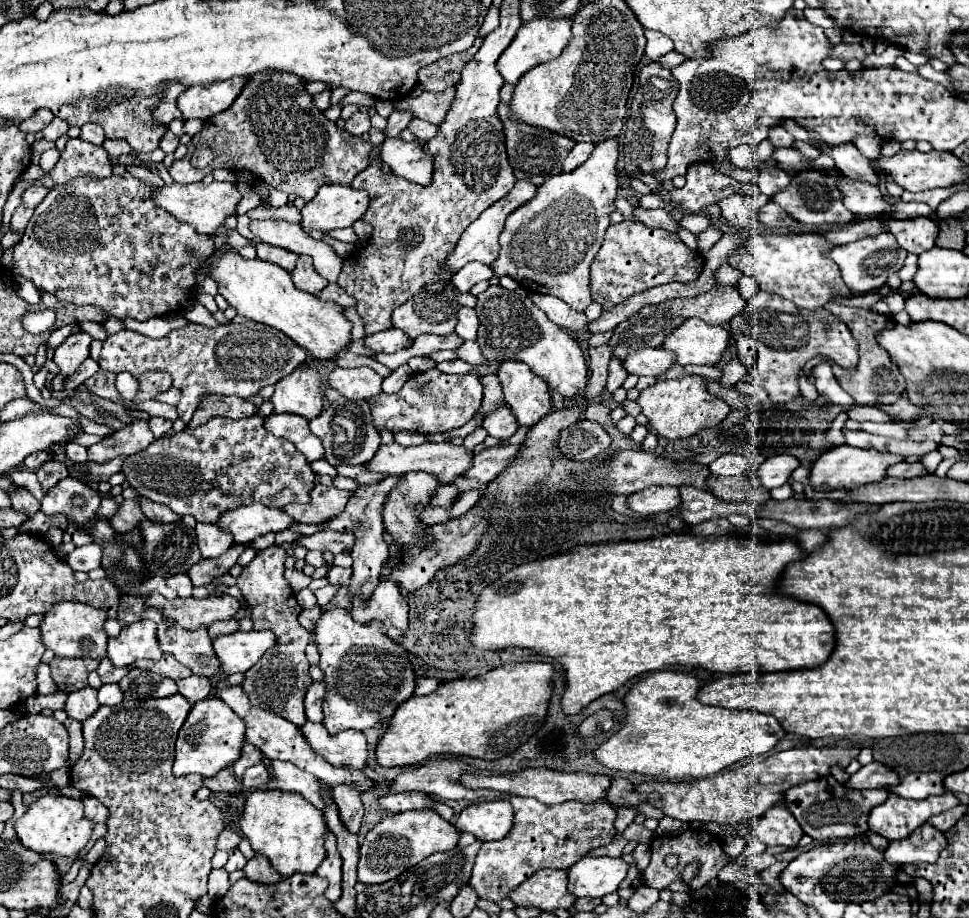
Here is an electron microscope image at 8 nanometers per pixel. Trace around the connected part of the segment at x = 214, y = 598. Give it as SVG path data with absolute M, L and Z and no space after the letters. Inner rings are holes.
M154 591L146 601L147 607L164 609L164 615L184 629L192 631L198 625L210 625L220 619L232 619L232 615L240 609L240 603L230 595L210 595L204 599L194 597L178 597L168 600Z

